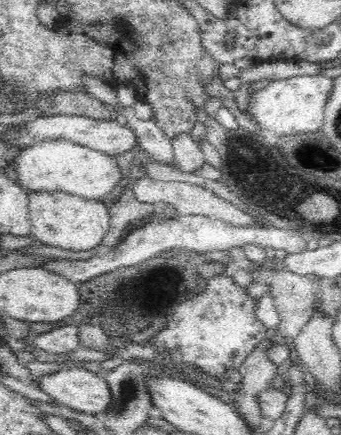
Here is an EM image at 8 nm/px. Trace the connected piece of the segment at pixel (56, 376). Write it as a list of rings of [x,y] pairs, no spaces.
[[[79,366],[60,368],[37,380],[40,390],[58,403],[87,414],[101,415],[113,401],[107,381]]]

